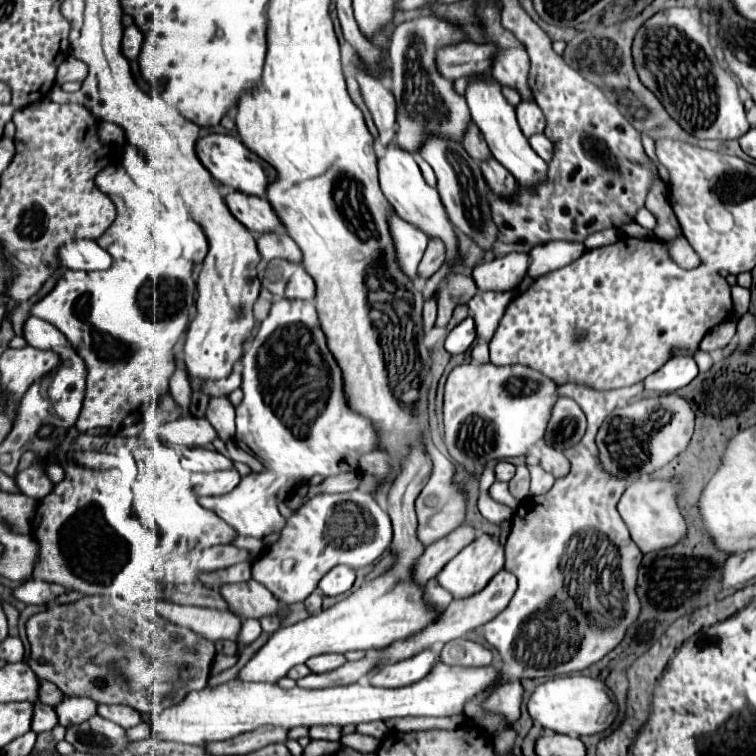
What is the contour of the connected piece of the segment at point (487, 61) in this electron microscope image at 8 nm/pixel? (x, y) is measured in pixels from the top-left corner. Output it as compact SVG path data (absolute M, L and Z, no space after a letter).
M459 43L453 47L439 49L437 53L437 65L439 71L455 81L465 75L475 75L475 73L485 73L493 65L493 55L495 55L495 45L491 43Z

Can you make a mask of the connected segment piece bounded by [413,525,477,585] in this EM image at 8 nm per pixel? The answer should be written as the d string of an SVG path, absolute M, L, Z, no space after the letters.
M459 525L457 529L453 529L447 537L435 541L433 545L429 545L425 549L425 553L419 557L415 571L413 571L413 579L419 585L425 585L431 577L435 577L463 547L467 547L473 539L477 537L475 527L471 525Z

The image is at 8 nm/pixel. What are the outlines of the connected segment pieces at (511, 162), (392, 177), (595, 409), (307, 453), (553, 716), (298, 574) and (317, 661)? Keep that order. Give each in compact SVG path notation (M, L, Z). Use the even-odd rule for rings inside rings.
M495 79L475 81L469 85L465 99L471 109L471 117L475 125L481 129L493 157L515 177L521 187L533 187L547 179L547 163L531 149L527 137L521 133L515 117L515 109L505 101L501 93L501 85Z
M391 143L391 147L385 149L385 155L379 157L379 183L381 183L383 195L387 197L387 201L391 203L391 207L395 209L395 213L403 221L411 223L413 227L423 231L427 237L431 237L431 239L435 237L435 239L443 241L445 265L449 265L449 273L459 271L463 267L463 261L465 261L465 253L461 253L461 249L459 249L459 237L455 233L455 227L447 219L447 213L443 209L439 195L437 195L437 189L433 189L425 183L421 169L417 167L413 155L399 149L397 143Z
M643 381L633 387L607 391L597 391L587 385L575 383L559 387L561 395L575 399L583 409L587 417L587 433L579 441L579 445L565 451L567 459L571 461L571 473L557 479L545 495L531 495L523 499L511 519L513 525L505 543L505 569L517 577L519 587L511 603L495 619L485 623L485 639L493 649L501 653L503 659L499 667L499 685L525 677L557 677L591 667L623 641L627 629L637 621L641 613L641 603L635 589L643 553L631 539L625 521L617 513L617 503L629 483L627 479L607 473L601 467L599 449L595 445L597 427L605 421L611 409L617 407L619 395L631 399L637 395L637 391L643 391Z
M275 299L269 315L259 325L257 335L245 347L245 353L241 357L241 363L243 363L243 383L241 383L241 389L243 389L243 395L245 397L243 397L243 401L237 407L237 419L235 419L237 433L241 433L241 441L249 447L249 451L255 453L265 463L267 471L263 471L263 473L251 473L251 475L247 475L247 477L241 479L241 483L237 485L235 491L223 495L223 497L201 497L199 503L203 507L211 509L213 513L217 513L219 517L223 517L223 521L227 521L241 535L263 539L263 537L267 537L271 533L281 531L281 527L285 525L285 517L279 513L277 505L279 505L279 501L283 501L283 499L287 499L291 495L293 481L297 481L297 479L309 479L313 475L329 477L329 475L335 475L335 473L341 473L341 471L357 471L359 457L365 455L365 453L369 453L369 451L373 451L377 447L379 437L377 437L373 425L369 421L365 421L365 417L357 417L357 413L351 413L351 409L347 409L347 403L345 403L345 397L343 397L343 379L341 379L341 373L339 373L339 367L335 365L335 359L331 359L331 353L329 353L329 349L325 345L325 335L321 331L321 325L319 325L319 319L317 319L317 311L315 311L315 305L311 301L305 301L305 299Z
M571 675L571 677L557 677L541 683L529 703L527 703L529 715L539 721L545 729L551 729L555 733L563 733L569 737L585 737L595 735L605 729L609 729L615 721L617 705L611 699L611 693L607 685L599 679L591 679L585 675Z
M363 491L317 495L309 505L301 507L287 519L275 545L271 545L251 565L251 577L263 583L282 603L302 602L315 589L319 579L335 565L349 565L361 569L377 561L391 545L391 519L377 505L373 495Z
M329 653L329 655L315 655L315 657L309 657L307 659L307 667L313 671L313 673L325 673L325 671L333 671L337 669L339 665L345 663L345 657L339 655L339 653Z

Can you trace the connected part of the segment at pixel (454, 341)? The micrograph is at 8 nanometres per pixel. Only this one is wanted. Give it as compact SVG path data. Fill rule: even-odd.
M467 317L463 319L445 339L445 349L451 353L451 355L457 355L457 353L465 353L471 343L475 341L475 323L473 323L473 317Z

